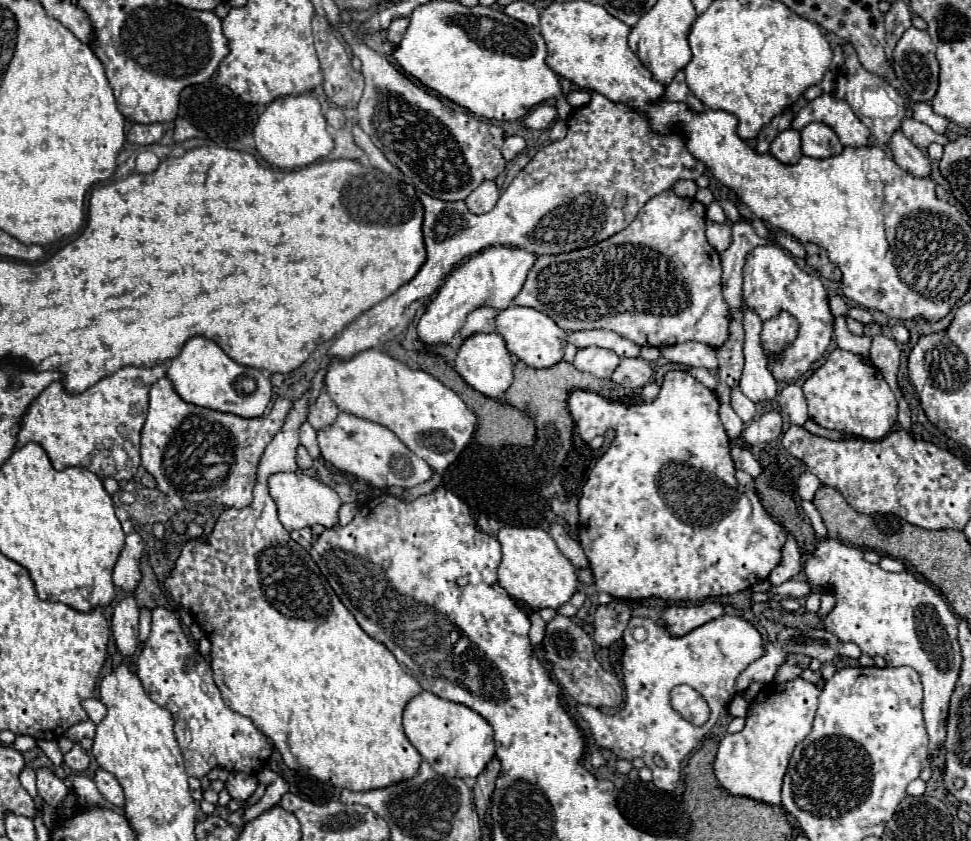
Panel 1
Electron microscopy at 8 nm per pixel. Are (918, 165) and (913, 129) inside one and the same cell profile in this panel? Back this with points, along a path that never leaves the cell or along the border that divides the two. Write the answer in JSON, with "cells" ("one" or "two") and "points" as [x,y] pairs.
{"cells":"two","points":[[901,131],[912,144],[926,152]]}

